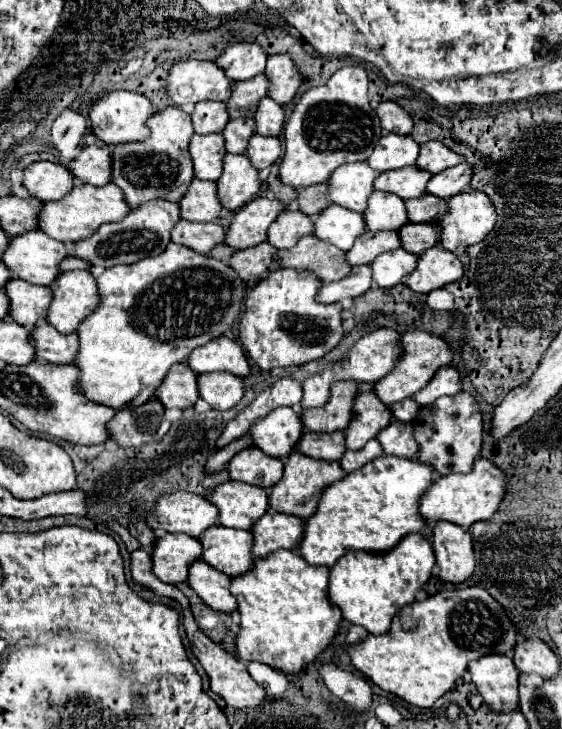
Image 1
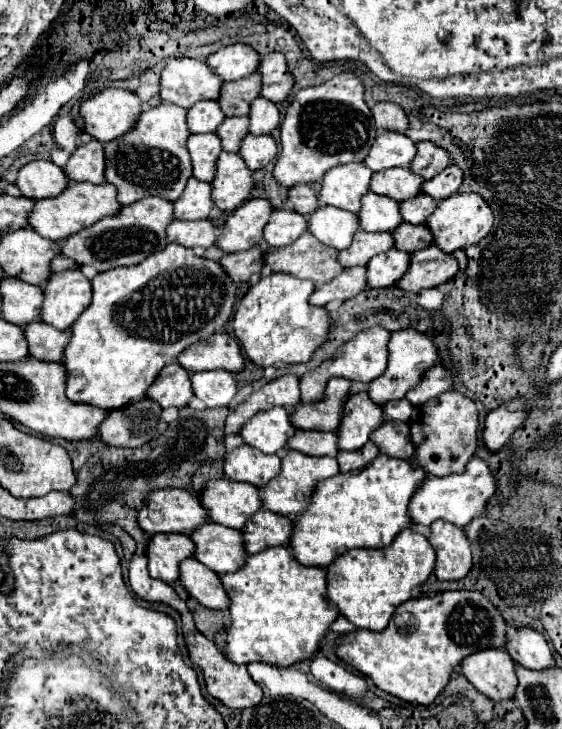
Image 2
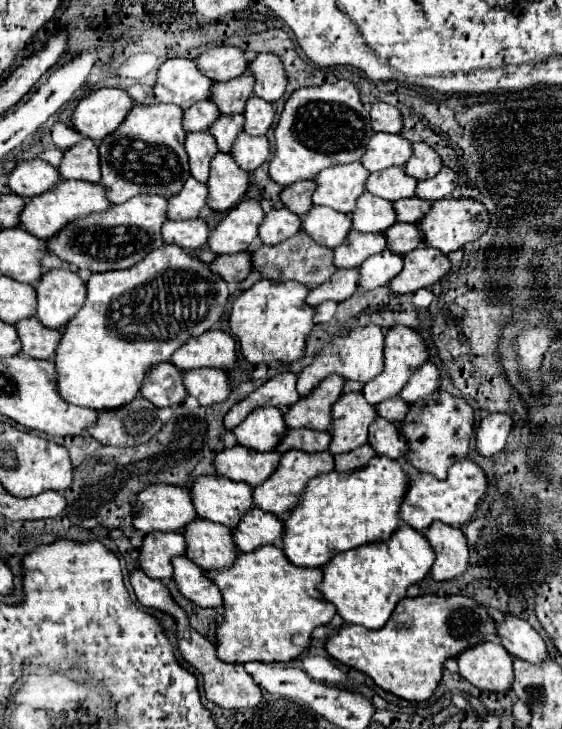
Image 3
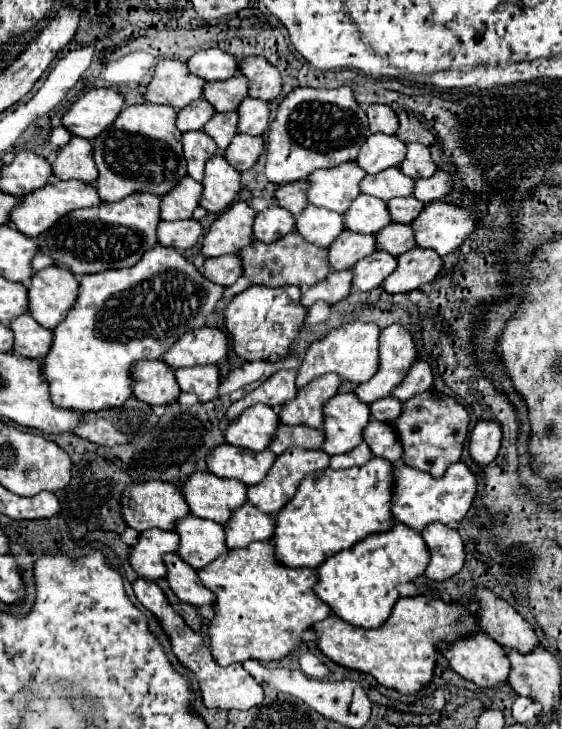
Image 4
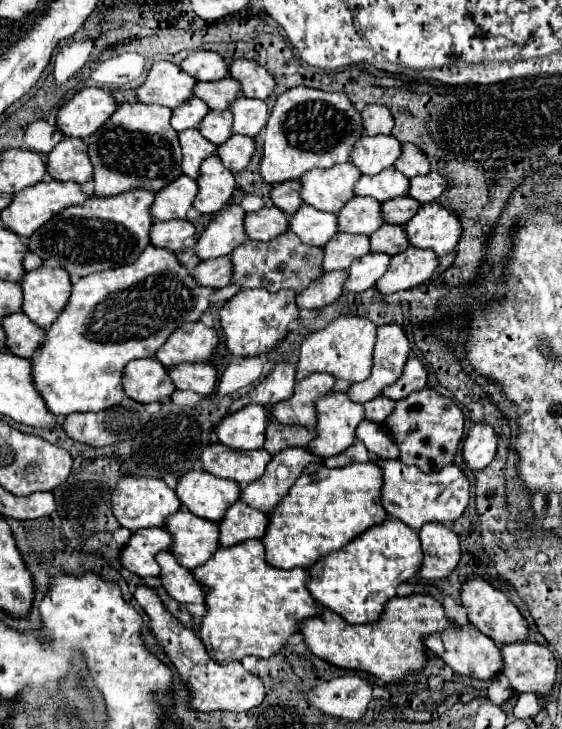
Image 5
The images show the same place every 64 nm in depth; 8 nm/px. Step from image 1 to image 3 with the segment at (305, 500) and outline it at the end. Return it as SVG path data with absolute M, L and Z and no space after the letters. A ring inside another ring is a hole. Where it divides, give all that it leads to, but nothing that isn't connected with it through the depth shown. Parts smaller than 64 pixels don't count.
M288 450L282 454L280 464L276 468L276 472L260 486L254 488L254 506L262 508L264 512L276 514L278 518L284 520L284 516L290 514L290 510L296 504L296 498L302 494L304 486L308 484L308 480L312 476L324 474L324 472L332 472L334 470L334 458L330 452L316 452L316 454L308 454L308 452L300 452L300 450Z

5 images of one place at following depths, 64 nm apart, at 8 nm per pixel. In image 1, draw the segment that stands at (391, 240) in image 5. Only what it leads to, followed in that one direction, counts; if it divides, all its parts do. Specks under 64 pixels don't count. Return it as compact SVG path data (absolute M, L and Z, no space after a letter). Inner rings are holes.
M432 222L430 224L404 224L400 230L398 230L398 236L400 236L400 242L402 242L402 248L406 252L412 252L412 254L422 254L424 250L432 248L438 244L440 240L440 228L436 228Z

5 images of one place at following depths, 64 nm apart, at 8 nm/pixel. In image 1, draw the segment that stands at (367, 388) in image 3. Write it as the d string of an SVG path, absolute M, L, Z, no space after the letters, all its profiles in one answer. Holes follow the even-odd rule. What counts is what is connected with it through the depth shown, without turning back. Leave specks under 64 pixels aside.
M422 330L404 332L402 338L400 338L400 346L402 346L402 358L396 362L396 368L392 368L392 374L384 376L380 382L374 384L376 396L386 406L390 406L394 402L400 402L404 398L410 398L412 394L416 394L418 390L422 390L428 384L428 380L434 376L434 372L440 366L446 366L446 364L452 362L450 346L442 338L432 336L428 332L422 332Z

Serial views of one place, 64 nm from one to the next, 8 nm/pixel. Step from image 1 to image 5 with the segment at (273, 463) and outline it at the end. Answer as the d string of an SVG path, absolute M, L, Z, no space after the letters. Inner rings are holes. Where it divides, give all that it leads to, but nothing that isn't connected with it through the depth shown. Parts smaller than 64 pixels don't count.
M214 442L208 444L208 448L204 448L200 462L206 472L218 478L234 480L240 486L246 486L264 474L270 458L272 456L262 448L256 452L240 452Z

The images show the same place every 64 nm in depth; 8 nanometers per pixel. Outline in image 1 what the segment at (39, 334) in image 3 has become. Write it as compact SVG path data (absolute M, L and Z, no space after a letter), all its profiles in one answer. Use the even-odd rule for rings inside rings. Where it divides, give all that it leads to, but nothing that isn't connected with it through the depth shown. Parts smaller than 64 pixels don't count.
M40 324L30 332L34 348L36 348L36 358L52 362L52 364L72 364L76 350L78 350L78 340L76 334L60 334L54 326L50 324Z

